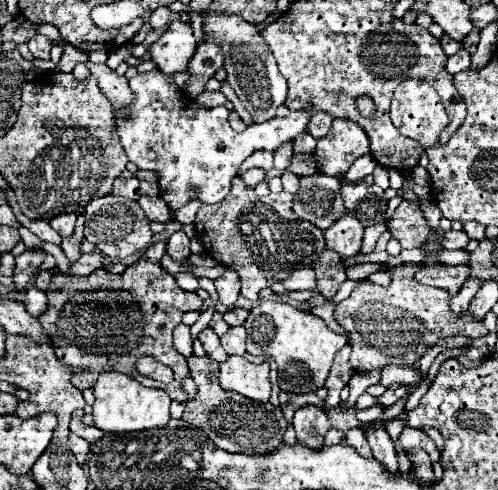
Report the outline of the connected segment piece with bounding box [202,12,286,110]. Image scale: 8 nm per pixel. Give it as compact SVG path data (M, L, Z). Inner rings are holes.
M206 12L202 14L202 30L208 40L216 40L220 48L224 48L224 68L228 72L226 82L234 88L248 110L278 110L278 106L284 104L286 80L278 72L272 50L264 44L264 38L254 24L240 20L240 16Z

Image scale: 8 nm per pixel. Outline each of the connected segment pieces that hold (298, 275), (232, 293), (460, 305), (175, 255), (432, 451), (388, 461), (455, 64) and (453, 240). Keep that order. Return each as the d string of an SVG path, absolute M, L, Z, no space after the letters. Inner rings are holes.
M298 268L296 272L292 272L292 276L284 280L284 288L288 290L312 290L314 284L316 284L316 278L312 268Z
M226 270L222 276L214 280L218 300L224 306L232 306L240 298L240 276L236 270Z
M468 278L466 282L464 282L460 292L456 294L451 302L450 308L451 310L456 313L458 316L466 313L468 311L470 302L474 298L476 292L481 287L481 281L477 278Z
M178 230L178 232L174 232L170 236L170 240L168 240L168 256L172 260L182 260L182 258L190 256L190 240L182 230Z
M404 428L398 440L400 440L400 444L402 444L402 448L404 448L404 450L410 450L410 448L420 446L420 448L424 448L424 450L430 454L432 462L438 462L438 458L440 458L440 452L436 450L436 444L434 444L434 442L432 442L424 432L422 432L422 430Z
M374 422L374 424L368 424L368 432L364 432L364 434L366 434L366 440L372 448L374 458L382 466L386 466L388 472L396 474L398 472L398 454L394 450L394 442L388 436L386 428L380 422Z
M460 48L454 56L450 56L448 58L448 62L446 62L446 70L450 72L450 74L458 74L458 72L462 72L462 70L468 70L470 68L470 54L464 50L464 48Z
M448 230L448 232L444 232L442 238L440 238L440 244L444 244L446 250L460 250L460 248L466 246L466 242L468 242L468 236L466 236L464 230L460 230L460 232Z

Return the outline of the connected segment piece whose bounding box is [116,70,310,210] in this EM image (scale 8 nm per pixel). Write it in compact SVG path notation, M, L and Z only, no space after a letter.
M152 70L146 74L138 74L130 80L130 88L136 94L136 100L132 104L130 116L124 120L116 120L116 130L122 140L124 152L130 162L134 162L140 170L154 170L158 174L158 186L160 186L160 198L172 208L178 210L188 202L190 186L196 186L198 200L202 204L216 204L224 200L230 192L230 182L238 174L240 164L256 150L276 150L282 142L294 140L298 134L306 130L310 112L290 112L286 118L272 118L264 124L252 124L244 132L234 132L228 124L228 110L224 106L218 108L202 108L194 100L188 100L180 90L176 90L176 84L170 76L162 74L160 70Z

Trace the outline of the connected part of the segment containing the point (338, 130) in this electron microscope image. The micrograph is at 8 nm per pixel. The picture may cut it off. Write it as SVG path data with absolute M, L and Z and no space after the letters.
M334 118L330 132L318 140L314 152L318 170L328 176L348 172L352 162L364 154L370 154L368 136L358 124L342 118Z

